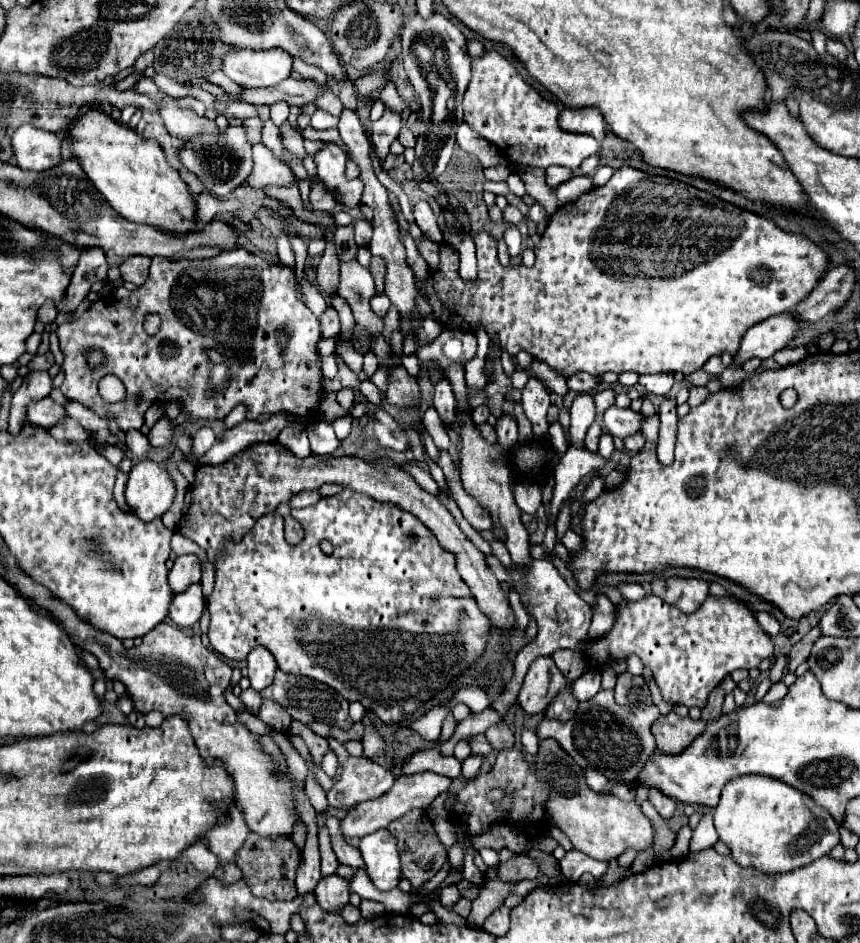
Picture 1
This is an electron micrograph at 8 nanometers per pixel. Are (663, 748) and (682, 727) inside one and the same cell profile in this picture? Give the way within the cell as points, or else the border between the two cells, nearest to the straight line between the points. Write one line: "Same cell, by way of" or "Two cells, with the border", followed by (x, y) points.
Same cell, by way of (675, 739)

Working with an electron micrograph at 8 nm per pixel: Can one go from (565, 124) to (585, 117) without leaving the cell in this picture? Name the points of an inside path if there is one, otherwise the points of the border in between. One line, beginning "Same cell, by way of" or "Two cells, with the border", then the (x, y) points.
Same cell, by way of (575, 122), (582, 115)

